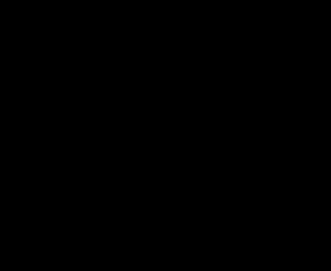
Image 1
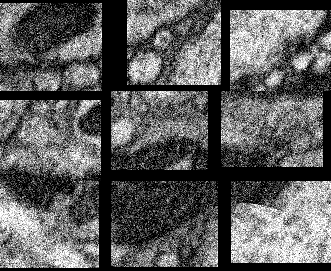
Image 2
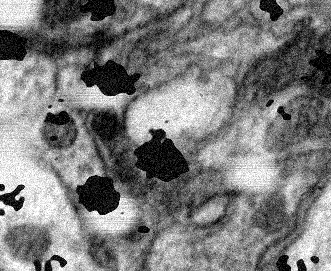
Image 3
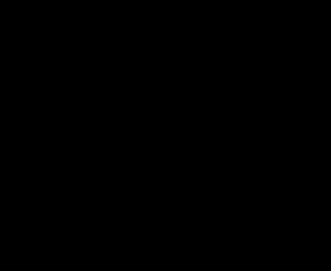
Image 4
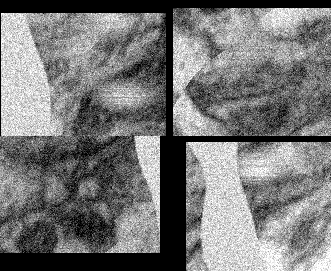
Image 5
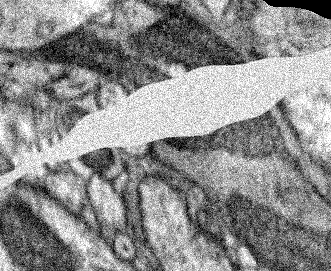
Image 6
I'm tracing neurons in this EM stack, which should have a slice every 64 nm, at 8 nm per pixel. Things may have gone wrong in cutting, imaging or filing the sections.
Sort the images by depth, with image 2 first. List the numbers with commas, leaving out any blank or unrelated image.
2, 6, 5, 3

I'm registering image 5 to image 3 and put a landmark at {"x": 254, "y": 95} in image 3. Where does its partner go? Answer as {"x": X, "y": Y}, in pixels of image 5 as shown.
{"x": 94, "y": 118}

